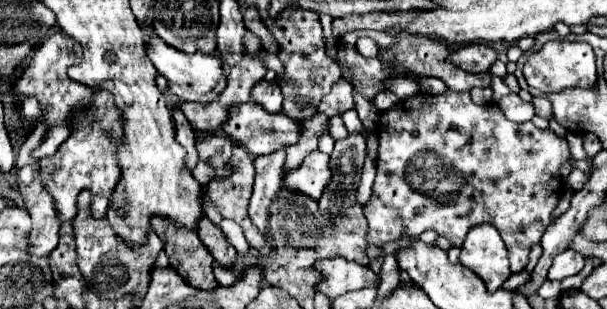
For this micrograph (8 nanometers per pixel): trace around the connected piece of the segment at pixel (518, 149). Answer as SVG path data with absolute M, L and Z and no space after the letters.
M446 90L444 94L414 94L410 98L400 100L396 106L392 106L390 110L382 112L380 116L380 126L382 130L378 130L378 164L376 164L376 180L372 186L372 198L370 202L364 206L364 216L368 220L368 244L384 244L384 242L394 242L400 240L402 236L410 236L416 238L420 236L424 230L436 230L440 236L448 238L452 242L452 246L462 246L466 232L478 224L492 224L494 228L498 228L508 252L510 252L510 270L512 272L522 272L528 264L528 254L530 248L534 244L538 244L538 234L542 234L548 224L552 222L552 214L558 206L560 200L560 190L562 190L562 178L560 178L560 164L570 160L570 152L568 152L568 142L564 138L558 138L552 130L540 130L536 128L532 122L522 122L522 124L514 124L510 120L506 120L506 116L502 116L502 110L496 104L486 104L486 106L478 106L472 102L468 92L452 92Z

